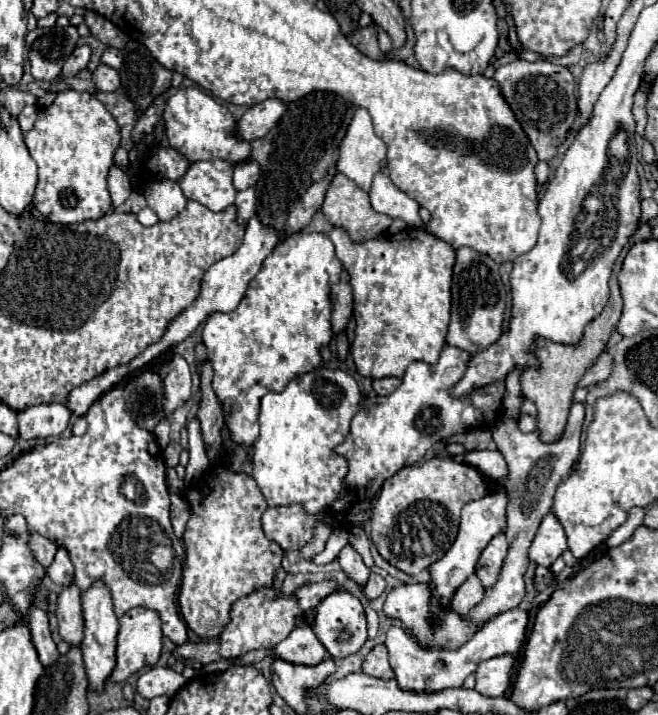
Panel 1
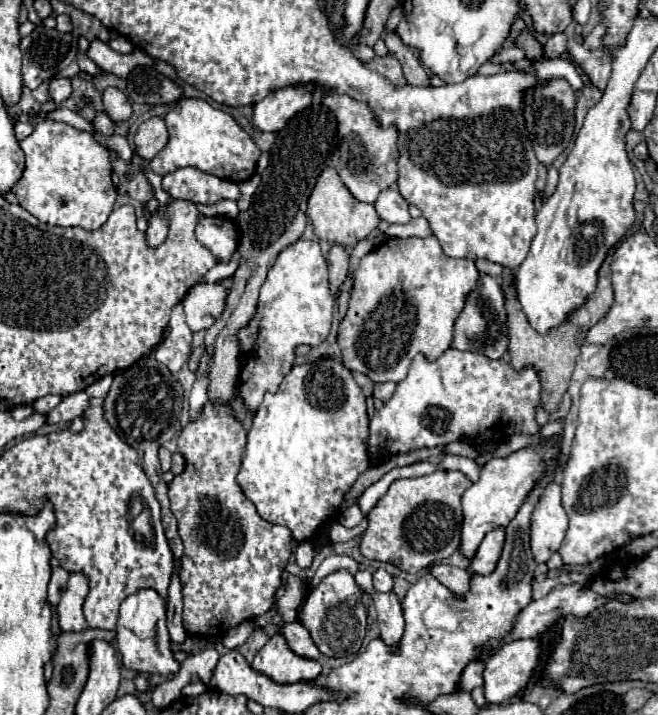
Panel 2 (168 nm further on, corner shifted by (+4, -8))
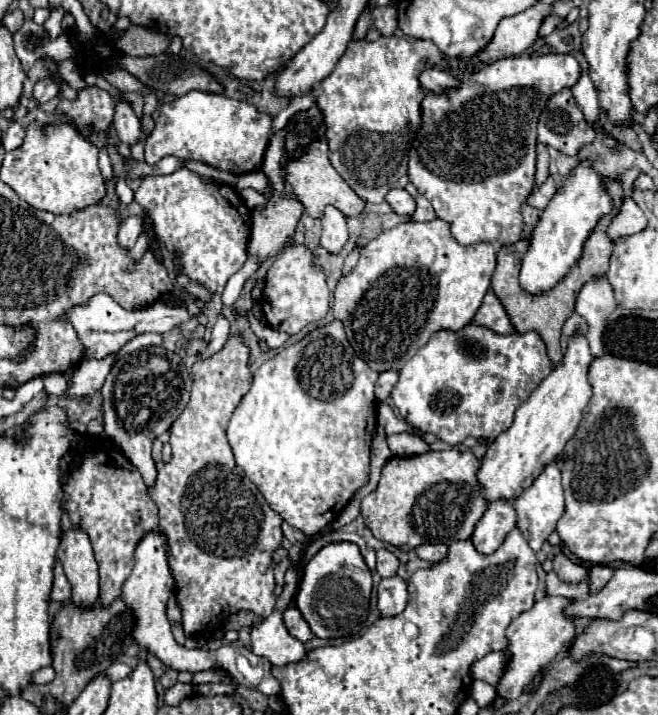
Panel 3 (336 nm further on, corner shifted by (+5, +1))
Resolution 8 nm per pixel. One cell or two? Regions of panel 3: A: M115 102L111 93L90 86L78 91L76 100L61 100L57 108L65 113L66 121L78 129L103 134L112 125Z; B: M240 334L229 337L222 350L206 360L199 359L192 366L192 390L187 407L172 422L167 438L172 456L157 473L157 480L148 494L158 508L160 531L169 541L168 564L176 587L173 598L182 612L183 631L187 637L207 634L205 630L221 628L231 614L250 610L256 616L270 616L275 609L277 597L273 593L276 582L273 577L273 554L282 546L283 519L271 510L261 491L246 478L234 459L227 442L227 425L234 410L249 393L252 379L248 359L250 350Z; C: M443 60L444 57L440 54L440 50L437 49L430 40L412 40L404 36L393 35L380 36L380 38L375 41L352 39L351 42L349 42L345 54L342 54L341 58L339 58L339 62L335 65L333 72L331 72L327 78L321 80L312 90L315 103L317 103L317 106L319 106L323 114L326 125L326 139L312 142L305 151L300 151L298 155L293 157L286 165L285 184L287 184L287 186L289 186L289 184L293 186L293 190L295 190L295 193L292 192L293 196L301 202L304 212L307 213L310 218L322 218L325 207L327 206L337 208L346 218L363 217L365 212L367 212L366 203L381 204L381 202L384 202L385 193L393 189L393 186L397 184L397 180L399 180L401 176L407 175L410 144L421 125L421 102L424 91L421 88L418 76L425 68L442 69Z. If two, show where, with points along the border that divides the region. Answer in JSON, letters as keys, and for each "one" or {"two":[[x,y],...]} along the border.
{"A":"one","B":"one","C":{"two":[[325,139],[330,164],[365,203]]}}

